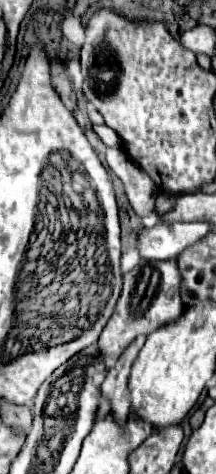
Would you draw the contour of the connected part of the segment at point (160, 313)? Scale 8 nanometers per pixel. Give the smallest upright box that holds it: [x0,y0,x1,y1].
[98,260,182,366]

